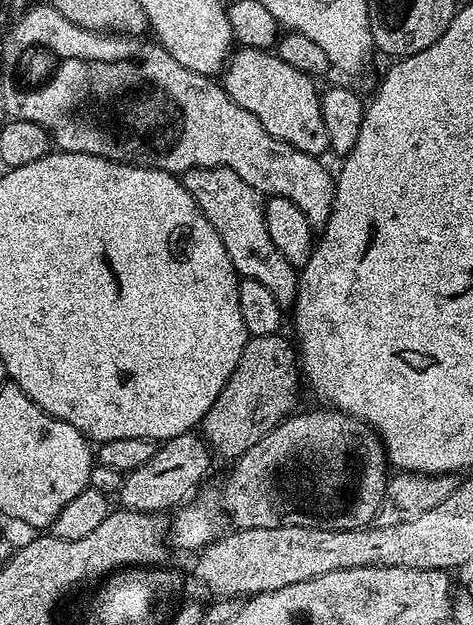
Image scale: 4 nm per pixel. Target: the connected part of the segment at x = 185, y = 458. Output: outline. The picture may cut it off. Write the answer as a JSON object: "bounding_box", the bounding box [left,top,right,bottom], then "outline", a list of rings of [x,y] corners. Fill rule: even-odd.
{"bounding_box":[119,431,211,513],"outline":[[[193,431],[183,433],[174,439],[164,440],[158,446],[155,457],[147,461],[147,465],[139,465],[139,469],[128,472],[122,478],[119,492],[120,506],[127,511],[165,513],[184,504],[196,492],[193,490],[200,485],[201,478],[208,473],[209,457],[211,457],[209,444],[200,434]]]}

